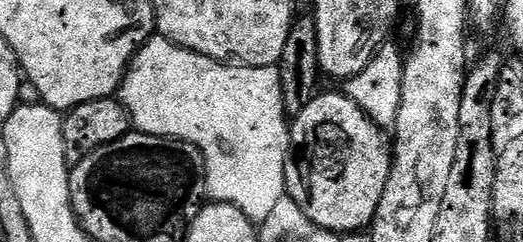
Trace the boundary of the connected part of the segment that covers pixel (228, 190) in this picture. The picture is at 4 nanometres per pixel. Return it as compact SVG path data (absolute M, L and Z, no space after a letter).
M154 35L129 64L119 90L119 100L129 108L136 132L176 137L179 141L191 143L201 152L205 160L205 192L216 204L239 207L249 221L260 223L271 215L275 203L286 197L285 171L292 150L292 132L276 65L231 65Z

